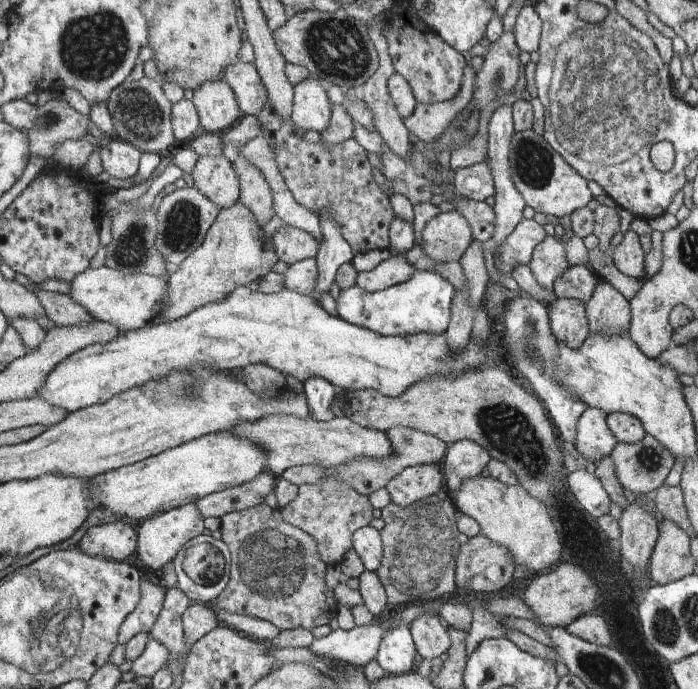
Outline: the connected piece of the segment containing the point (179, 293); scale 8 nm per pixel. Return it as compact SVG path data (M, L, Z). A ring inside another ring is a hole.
M238 200L236 203L232 204L232 206L230 206L230 207L228 207L228 208L222 208L222 209L220 210L220 214L217 216L216 222L214 222L214 223L213 223L213 226L209 228L209 232L208 232L208 234L205 236L205 240L204 240L204 242L201 244L201 246L198 247L197 250L194 251L193 254L190 255L188 259L185 259L185 262L182 263L180 267L171 269L170 278L169 278L169 294L170 294L170 304L169 304L169 307L168 307L168 308L165 308L165 310L162 311L161 314L160 314L156 319L152 320L152 321L150 322L150 324L148 324L148 325L151 325L152 323L156 323L156 322L158 322L158 321L161 321L161 322L168 322L168 320L176 320L176 319L178 319L178 318L182 318L183 316L189 315L190 312L197 311L198 308L200 308L200 307L205 307L206 304L210 304L210 303L213 303L213 302L218 302L218 300L224 300L224 299L226 298L227 295L232 294L232 292L233 292L234 290L236 290L238 287L241 287L241 286L256 287L256 285L259 285L259 284L261 283L261 280L264 279L265 276L269 274L270 270L272 269L272 266L274 266L274 264L275 264L276 262L278 262L279 259L280 259L280 258L278 257L277 250L276 250L276 249L274 248L274 246L273 246L272 240L268 242L268 239L266 239L266 237L264 236L264 230L262 229L261 224L258 222L258 220L257 220L257 218L254 216L254 214L251 213L251 212L249 211L249 208L246 208L246 205L242 204L242 202L240 202L240 201Z

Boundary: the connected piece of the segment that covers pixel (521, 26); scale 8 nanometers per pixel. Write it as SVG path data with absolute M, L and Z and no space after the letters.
M524 6L520 9L513 33L521 51L538 52L540 50L541 31L544 22L534 6Z

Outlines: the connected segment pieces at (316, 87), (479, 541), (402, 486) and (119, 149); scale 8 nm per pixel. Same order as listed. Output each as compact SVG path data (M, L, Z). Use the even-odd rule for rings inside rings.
M312 75L293 87L293 124L298 129L317 130L329 127L330 102L324 88Z
M484 534L470 537L457 559L456 581L461 593L492 595L508 587L514 580L517 562L505 545L496 544Z
M434 463L405 467L385 487L392 494L393 503L406 508L436 495L444 486L445 474Z
M112 138L101 148L103 170L117 179L132 180L141 166L142 149L130 142Z

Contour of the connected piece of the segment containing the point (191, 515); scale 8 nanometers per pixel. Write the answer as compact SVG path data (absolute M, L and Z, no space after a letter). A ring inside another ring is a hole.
M188 503L168 512L157 513L150 519L144 520L138 530L138 556L140 556L140 560L152 570L160 570L165 567L182 550L188 540L192 540L204 532L204 519L205 517L202 516L201 509L197 504Z

